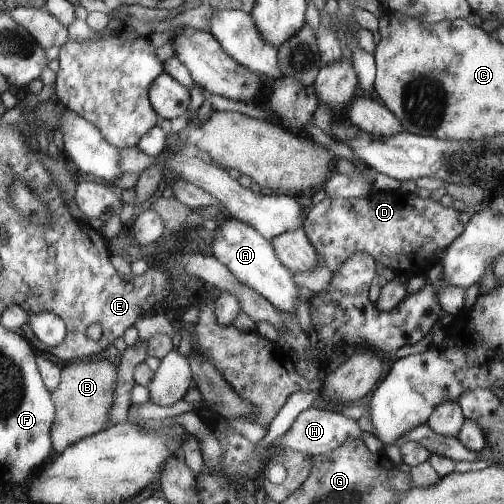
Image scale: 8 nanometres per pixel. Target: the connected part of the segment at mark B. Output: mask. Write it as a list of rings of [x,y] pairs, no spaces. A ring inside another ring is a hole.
[[[82,360],[62,366],[59,388],[52,392],[56,408],[52,443],[56,453],[67,450],[68,446],[100,433],[111,425],[114,388],[118,379],[118,366],[108,360]]]

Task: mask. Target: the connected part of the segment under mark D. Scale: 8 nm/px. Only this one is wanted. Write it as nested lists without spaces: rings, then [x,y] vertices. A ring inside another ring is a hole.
[[[407,189],[374,190],[368,197],[360,199],[326,196],[322,202],[318,202],[316,206],[312,207],[308,216],[303,219],[301,226],[316,253],[326,261],[325,267],[330,273],[336,273],[357,253],[365,253],[374,258],[376,263],[382,263],[385,268],[392,269],[406,280],[416,275],[428,274],[428,270],[435,263],[440,262],[445,251],[462,236],[466,229],[466,226],[460,222],[459,212],[454,208],[444,208],[439,202],[428,199],[425,194]]]

